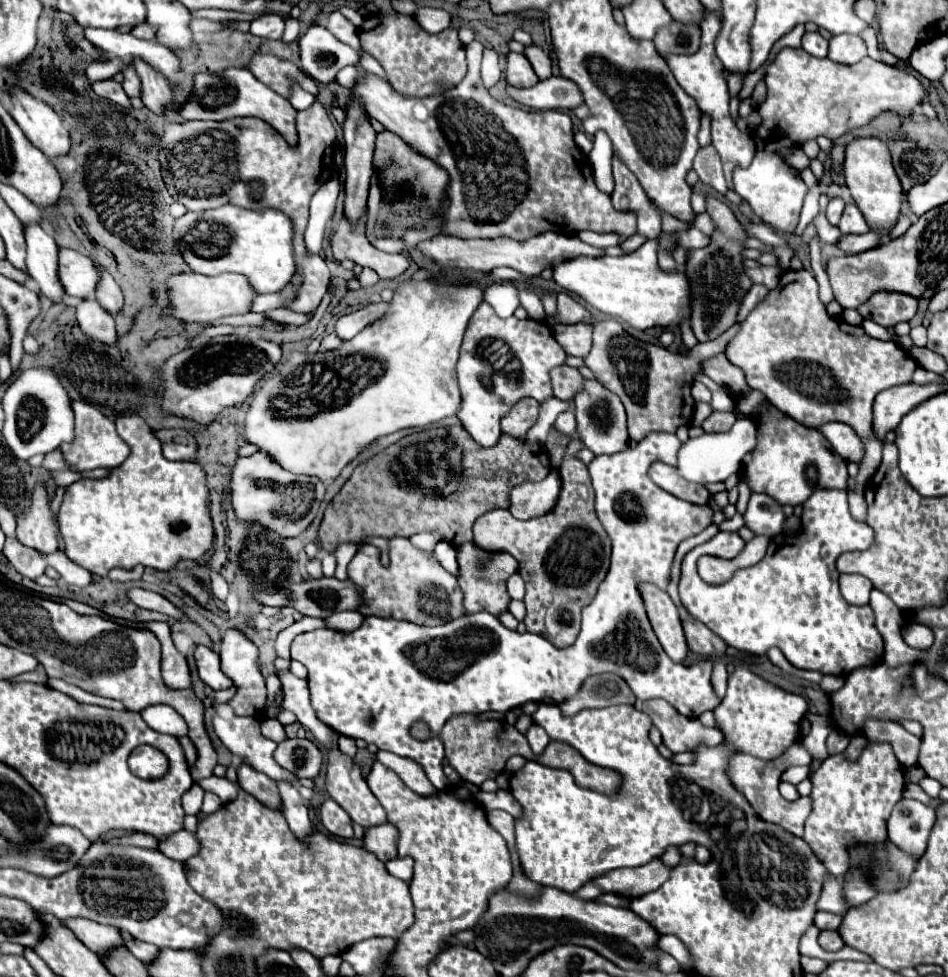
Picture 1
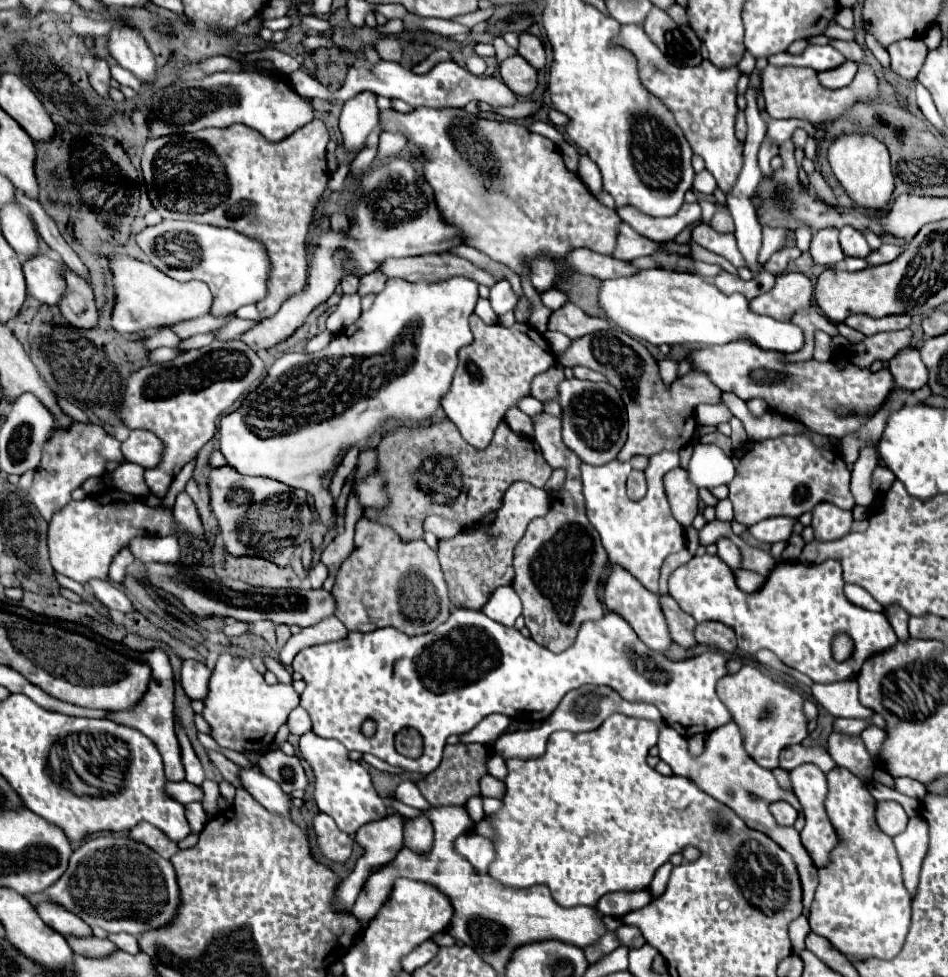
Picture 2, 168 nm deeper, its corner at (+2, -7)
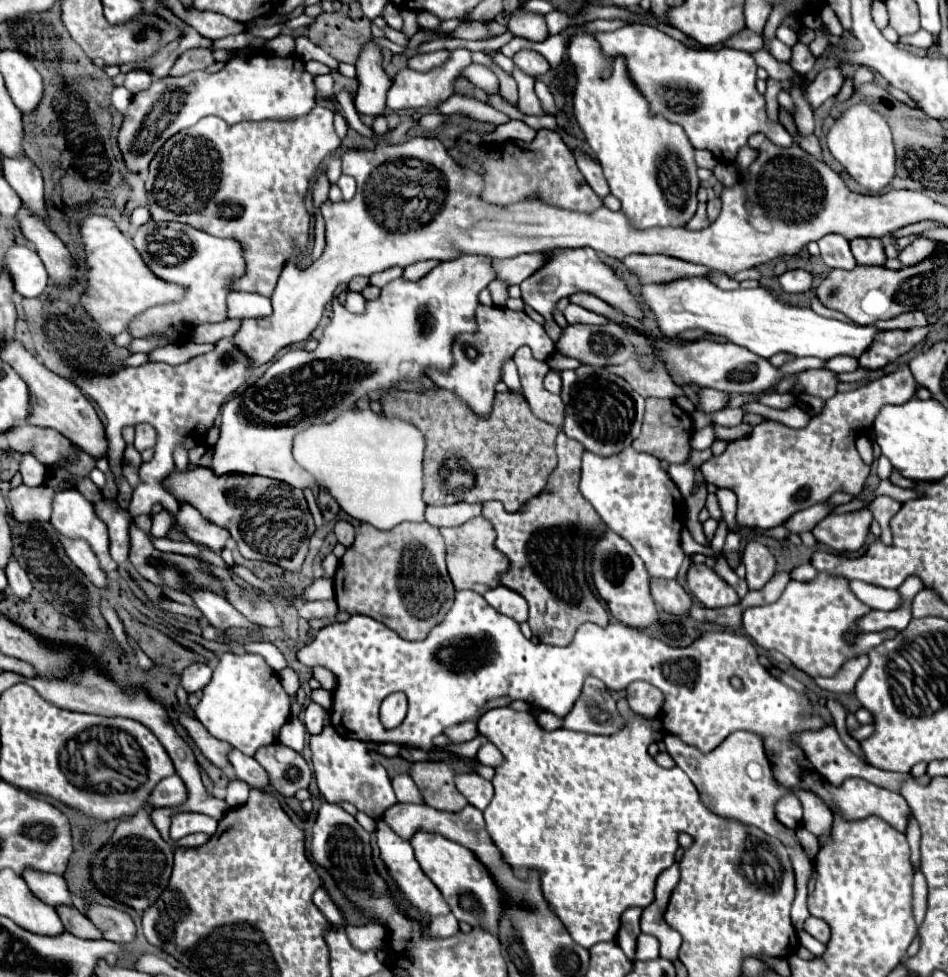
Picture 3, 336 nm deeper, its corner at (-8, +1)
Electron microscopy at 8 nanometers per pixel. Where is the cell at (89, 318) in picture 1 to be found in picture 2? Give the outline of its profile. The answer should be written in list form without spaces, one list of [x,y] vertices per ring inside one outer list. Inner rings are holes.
[[[67,272],[67,292],[59,308],[67,322],[75,328],[89,330],[95,328],[99,322],[99,308],[95,304],[95,294],[91,286],[73,272]]]

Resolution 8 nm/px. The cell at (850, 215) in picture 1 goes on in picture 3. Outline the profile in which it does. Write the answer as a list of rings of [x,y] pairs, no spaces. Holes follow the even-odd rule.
[[[855,238],[851,240],[851,252],[859,266],[885,266],[887,260],[879,238]]]

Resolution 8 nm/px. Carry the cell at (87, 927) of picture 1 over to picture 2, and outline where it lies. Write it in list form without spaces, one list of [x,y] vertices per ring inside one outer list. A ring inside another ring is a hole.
[[[41,902],[37,908],[35,908],[41,916],[41,920],[51,926],[53,930],[57,930],[59,934],[63,936],[77,936],[77,938],[87,938],[87,936],[93,936],[91,928],[75,914],[69,914],[65,908],[61,906],[51,906],[51,902]]]

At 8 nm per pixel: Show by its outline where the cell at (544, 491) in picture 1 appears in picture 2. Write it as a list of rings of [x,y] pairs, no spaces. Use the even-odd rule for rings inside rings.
[[[515,482],[509,486],[503,506],[497,510],[497,518],[491,526],[491,532],[485,534],[479,526],[461,530],[457,536],[449,540],[439,540],[439,560],[445,574],[445,582],[449,586],[449,598],[453,608],[469,608],[481,610],[487,604],[493,588],[505,586],[513,582],[513,548],[525,534],[527,524],[537,518],[545,516],[551,508],[551,496],[529,482]]]

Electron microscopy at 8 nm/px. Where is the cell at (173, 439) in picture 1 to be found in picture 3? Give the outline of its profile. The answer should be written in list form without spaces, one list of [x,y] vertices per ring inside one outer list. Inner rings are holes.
[[[137,424],[135,426],[135,448],[139,452],[155,446],[155,438],[157,438],[157,432],[153,426],[149,426],[149,424]]]

